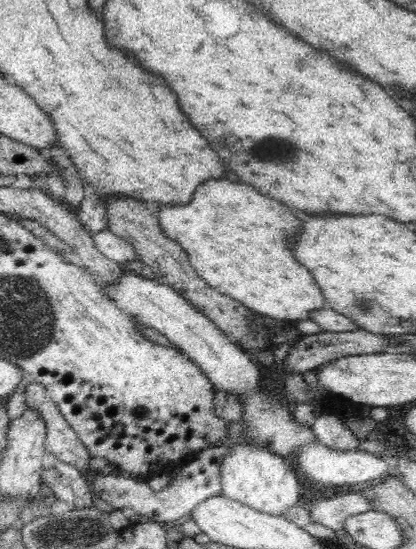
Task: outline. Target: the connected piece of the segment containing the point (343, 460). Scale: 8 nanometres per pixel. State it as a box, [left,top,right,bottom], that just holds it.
[296,441,397,486]

